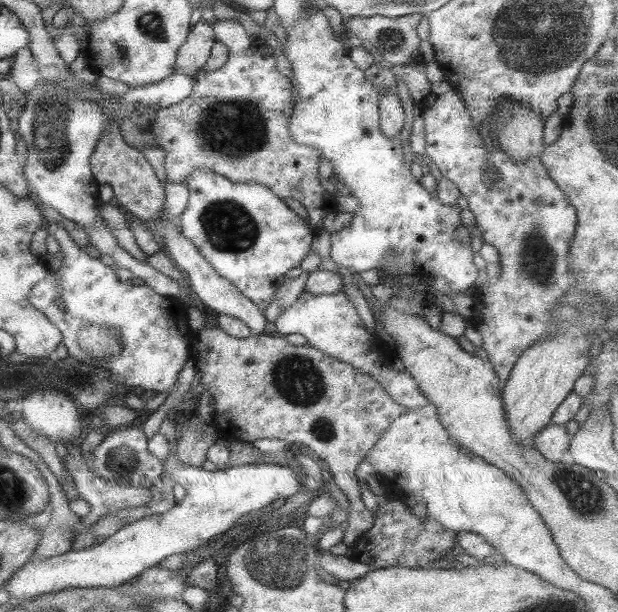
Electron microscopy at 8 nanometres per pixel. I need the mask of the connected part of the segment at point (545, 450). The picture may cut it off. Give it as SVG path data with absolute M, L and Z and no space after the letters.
M549 423L534 437L534 447L545 459L559 462L570 448L570 437L564 425Z

